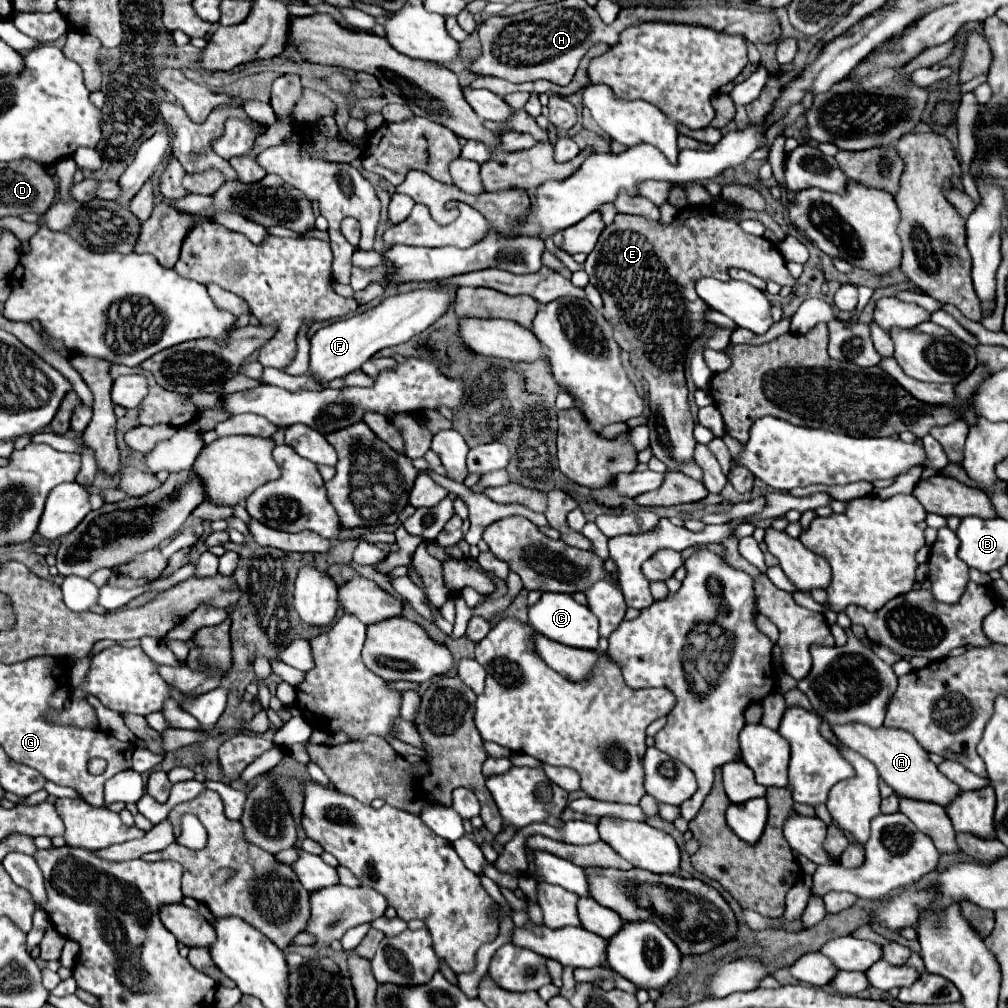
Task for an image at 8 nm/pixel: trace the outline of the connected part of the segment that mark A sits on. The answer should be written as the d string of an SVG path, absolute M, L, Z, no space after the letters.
M842 725L832 729L834 735L852 751L860 753L868 761L872 761L880 773L880 779L886 781L898 797L914 799L914 801L930 801L936 805L946 807L960 795L960 789L956 783L948 781L938 767L930 761L928 753L918 745L918 741L908 733L908 731L898 731L898 729L868 729L866 725Z

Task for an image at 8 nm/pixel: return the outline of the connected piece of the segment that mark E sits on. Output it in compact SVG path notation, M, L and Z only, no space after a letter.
M688 205L680 211L670 225L618 213L614 223L602 231L594 251L584 263L590 283L602 295L602 311L614 327L616 343L630 353L632 367L642 371L648 383L650 449L670 471L682 463L690 463L696 447L684 377L684 355L690 343L704 333L710 307L698 299L694 283L702 277L730 281L728 267L742 267L778 285L794 287L796 283L776 243L744 233L736 219L718 215L710 207Z

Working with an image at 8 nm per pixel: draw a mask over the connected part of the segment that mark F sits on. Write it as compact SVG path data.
M442 285L436 289L416 289L410 293L394 295L360 315L352 315L350 319L336 321L328 327L318 329L310 339L308 375L316 383L328 383L336 377L346 377L348 373L358 371L362 363L366 363L376 351L410 341L414 335L422 333L446 313L452 291L456 291L456 287Z

